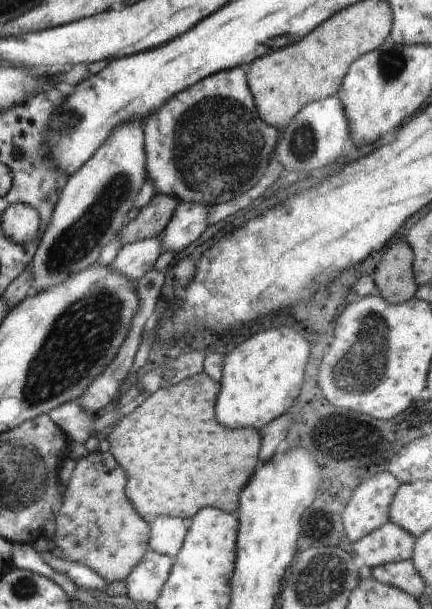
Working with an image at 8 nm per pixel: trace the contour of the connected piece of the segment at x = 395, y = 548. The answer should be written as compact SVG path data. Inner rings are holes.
M389 521L370 535L348 545L348 549L360 564L373 568L386 563L410 560L414 542L413 535Z

